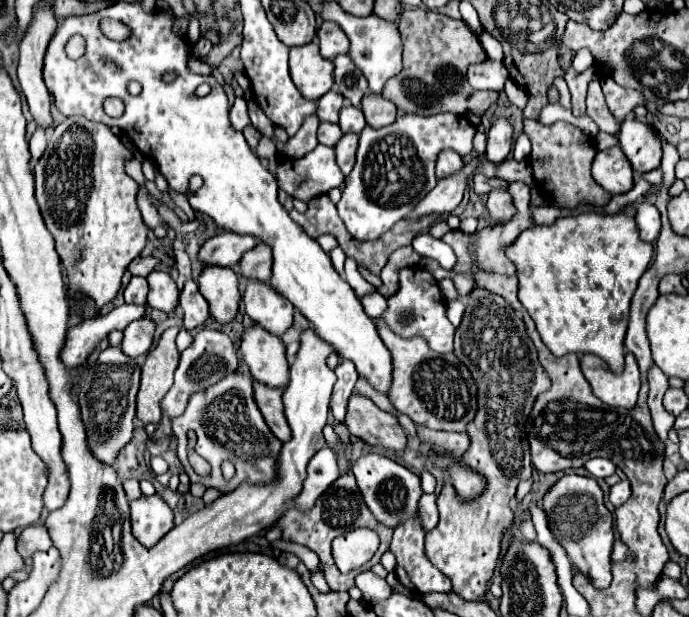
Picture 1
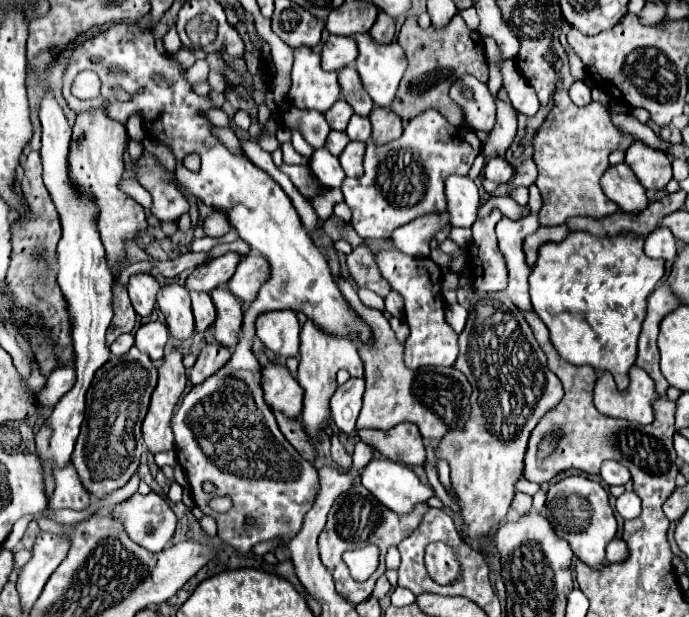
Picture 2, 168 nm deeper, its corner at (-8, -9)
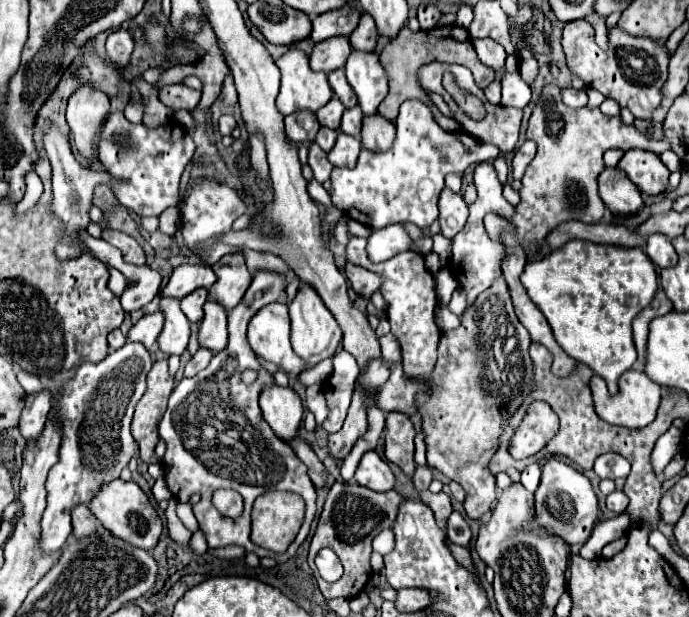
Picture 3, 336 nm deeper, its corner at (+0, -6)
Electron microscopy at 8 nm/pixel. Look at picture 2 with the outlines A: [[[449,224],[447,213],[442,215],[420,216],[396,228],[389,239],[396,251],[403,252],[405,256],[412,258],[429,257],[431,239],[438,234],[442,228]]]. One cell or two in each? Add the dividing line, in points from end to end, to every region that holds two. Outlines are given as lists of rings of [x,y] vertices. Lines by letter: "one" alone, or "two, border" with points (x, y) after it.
A: one

